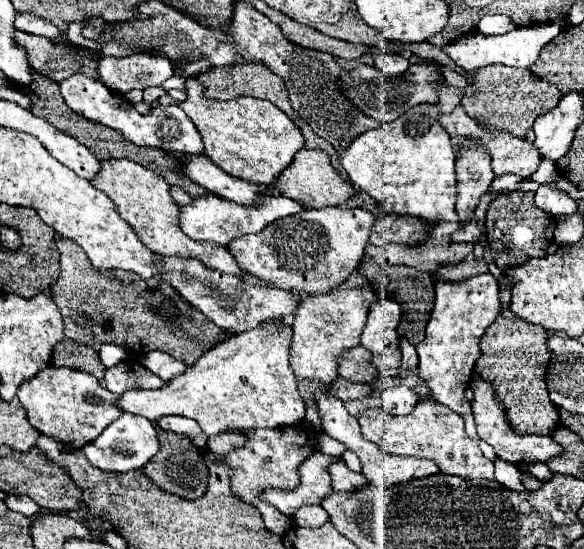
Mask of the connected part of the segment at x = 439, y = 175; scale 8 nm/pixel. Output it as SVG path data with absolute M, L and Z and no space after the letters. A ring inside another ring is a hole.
M422 104L406 110L398 120L380 124L378 128L370 128L362 132L342 154L340 164L348 172L352 184L372 196L378 204L382 204L388 212L400 216L414 216L426 222L428 226L436 226L440 222L458 222L460 216L454 208L456 204L456 172L454 172L454 148L450 136L438 124L440 110L434 104Z

